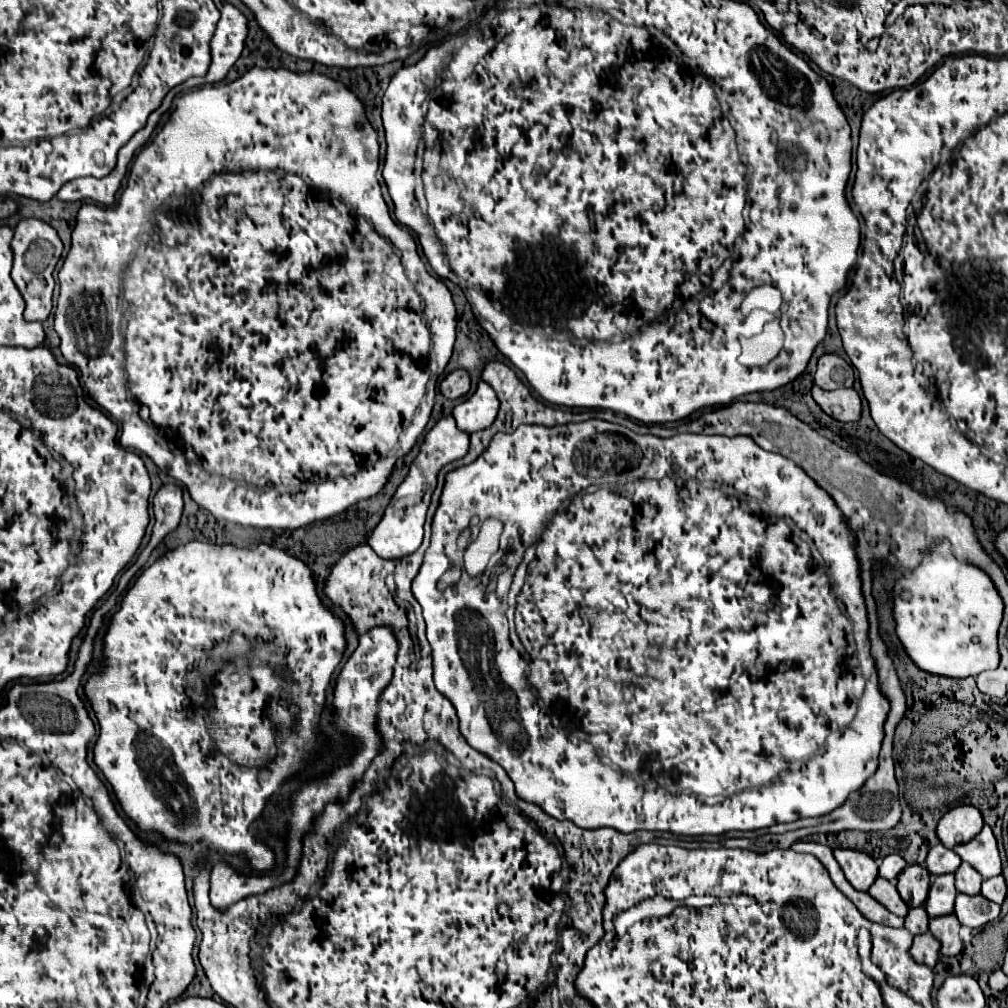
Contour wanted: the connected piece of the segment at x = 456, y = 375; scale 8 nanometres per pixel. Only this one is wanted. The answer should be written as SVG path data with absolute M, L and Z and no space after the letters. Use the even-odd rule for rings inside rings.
M456 369L456 371L448 373L440 383L440 393L446 399L464 397L468 393L468 389L470 389L470 377L464 369Z

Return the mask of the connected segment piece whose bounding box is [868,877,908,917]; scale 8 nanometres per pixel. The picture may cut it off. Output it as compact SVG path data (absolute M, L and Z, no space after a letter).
M878 877L878 879L872 883L872 887L868 889L868 893L870 893L878 903L882 903L890 913L894 913L894 915L898 915L898 917L904 917L904 915L908 913L908 905L900 899L896 887L894 887L892 883L888 883L886 879L880 879L880 877Z

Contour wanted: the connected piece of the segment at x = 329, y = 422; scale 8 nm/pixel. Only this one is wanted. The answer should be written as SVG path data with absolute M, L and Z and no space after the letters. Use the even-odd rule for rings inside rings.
M254 67L254 69L246 71L240 79L236 79L234 83L207 84L200 89L181 93L176 100L174 111L170 113L164 127L138 153L138 157L130 169L126 189L122 191L118 203L114 207L100 207L100 205L88 203L88 205L82 205L82 209L78 211L76 225L72 231L72 247L70 247L70 251L64 259L62 271L58 275L60 277L60 297L58 297L58 305L56 305L56 313L54 313L54 329L62 341L60 351L68 363L78 367L80 377L82 377L88 393L92 395L92 399L122 425L124 431L120 435L120 443L126 449L140 451L140 453L148 455L162 471L166 471L176 481L184 483L186 489L190 491L190 497L202 509L210 511L214 517L220 517L220 519L226 519L232 523L240 523L240 525L260 527L260 529L268 529L268 527L270 529L298 529L298 527L310 525L314 521L322 521L322 519L328 519L336 513L342 513L350 505L364 501L364 499L370 499L386 485L394 463L398 459L402 459L414 447L416 439L422 435L422 431L430 419L430 413L434 407L436 377L444 371L444 367L452 355L454 341L456 341L456 309L454 309L452 295L450 295L448 287L438 277L428 273L424 261L418 255L417 244L412 233L404 231L390 217L388 207L386 207L382 193L380 193L378 177L376 177L378 159L380 159L378 157L378 139L376 139L372 125L366 119L364 107L356 99L356 95L350 89L346 89L342 83L338 83L326 75L314 73L314 71L292 73L288 69L258 69L258 67ZM118 349L124 349L124 361L118 361ZM148 407L150 407L150 415L142 417L142 409L148 409Z

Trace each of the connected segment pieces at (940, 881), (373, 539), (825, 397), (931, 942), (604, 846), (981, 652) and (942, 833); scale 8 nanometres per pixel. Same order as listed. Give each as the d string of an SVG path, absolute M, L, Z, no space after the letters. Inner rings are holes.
M938 875L930 883L928 899L924 901L924 909L928 911L928 917L940 917L952 913L954 901L956 901L956 887L952 883L952 875Z
M442 417L432 429L430 433L424 437L424 443L420 445L420 453L414 459L414 463L410 465L410 471L406 475L406 479L402 481L402 485L396 489L390 505L384 511L382 521L374 527L372 535L368 537L368 545L372 545L380 557L384 559L398 559L404 555L410 555L412 551L416 551L422 543L422 527L424 527L424 517L426 517L426 509L430 505L430 497L432 491L436 487L436 475L438 471L452 463L454 459L460 459L468 453L468 433L458 429L454 417Z
M812 385L812 397L836 421L858 421L862 411L862 401L854 389L836 389L826 391L818 385Z
M924 933L924 935L914 937L908 953L910 953L912 959L916 959L916 963L924 963L932 969L936 965L938 957L940 957L940 947L938 947L936 939L932 939L932 935Z
M548 819L548 823L540 823L544 829L554 829L554 833L564 843L566 859L574 865L574 871L570 871L570 881L566 885L566 893L570 897L570 919L576 923L576 913L582 909L588 913L588 903L600 903L604 905L604 889L608 885L608 877L618 867L618 863L638 845L638 833L624 835L620 831L612 831L610 827L602 827L600 831L584 831L570 821L558 823L554 819Z
M948 541L932 543L918 567L896 581L892 595L896 637L918 669L966 679L1000 665L998 627L1004 601L992 579L980 567L960 561Z
M958 805L940 819L936 835L944 847L954 849L956 845L966 843L968 839L974 839L982 827L984 827L982 813L976 807Z

